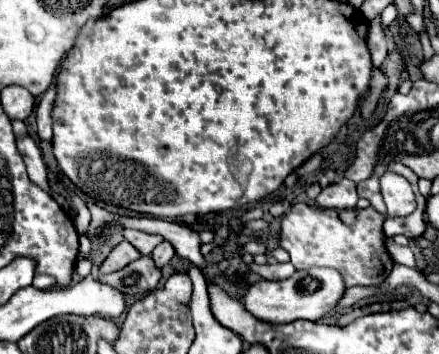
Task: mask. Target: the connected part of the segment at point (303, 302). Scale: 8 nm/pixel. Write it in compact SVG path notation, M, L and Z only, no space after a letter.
M312 267L306 271L296 271L292 277L284 281L258 281L250 285L250 289L244 293L244 307L258 319L268 323L292 323L298 319L318 321L342 299L346 291L346 285L342 281L342 275L336 269L324 269L324 267Z

